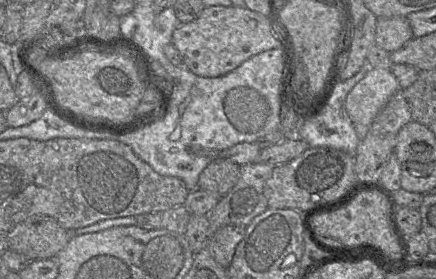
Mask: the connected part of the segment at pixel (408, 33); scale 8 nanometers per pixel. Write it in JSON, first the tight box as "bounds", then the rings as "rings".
{"bounds":[375,17,413,53],"rings":[[[377,17],[375,44],[391,53],[401,49],[412,38],[413,32],[406,17]]]}

